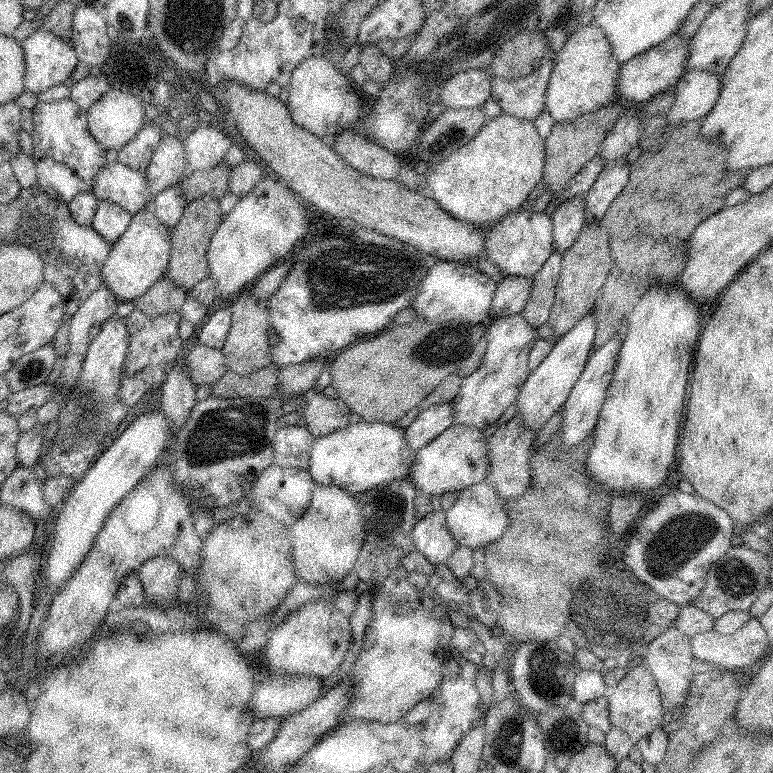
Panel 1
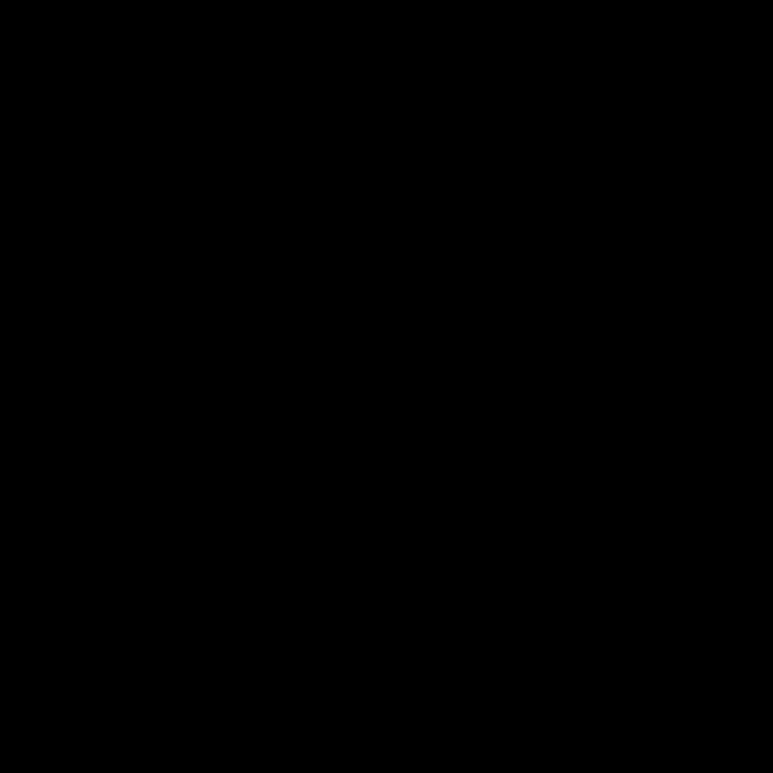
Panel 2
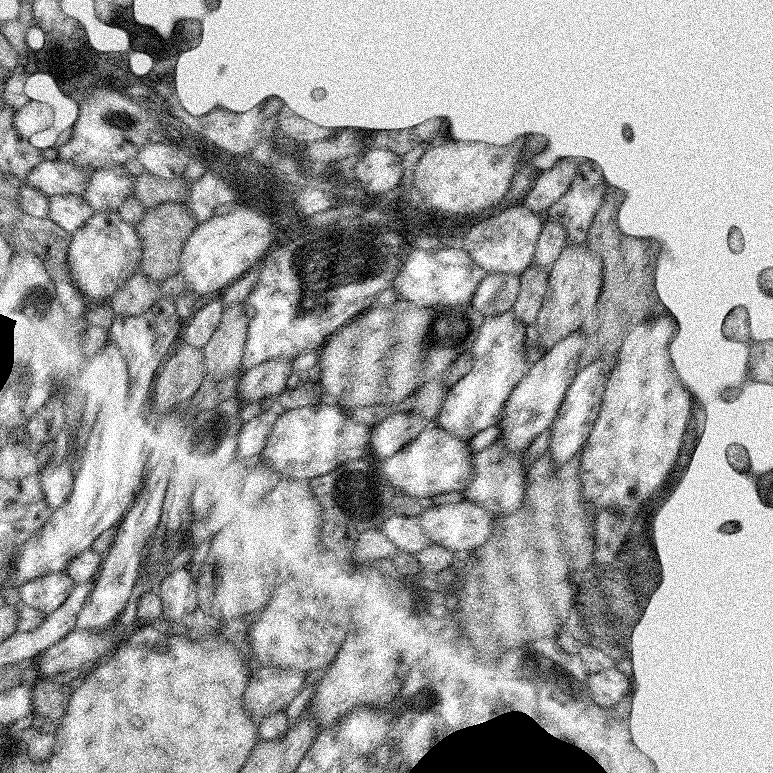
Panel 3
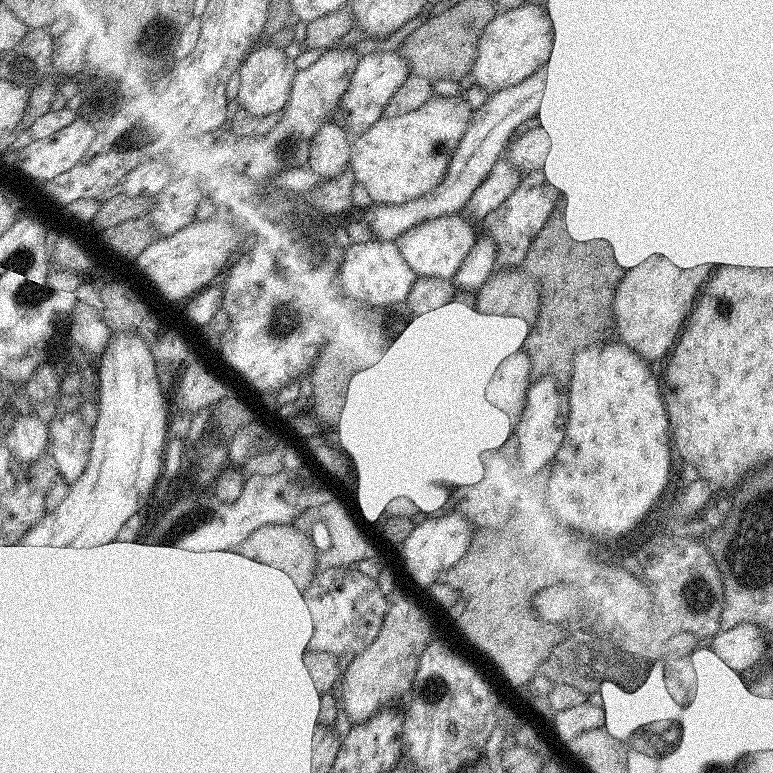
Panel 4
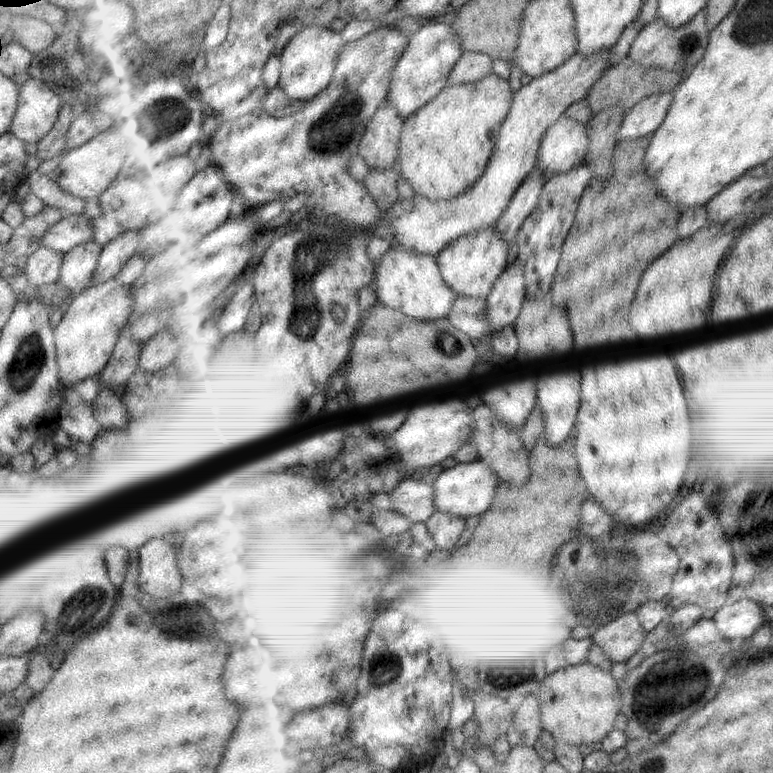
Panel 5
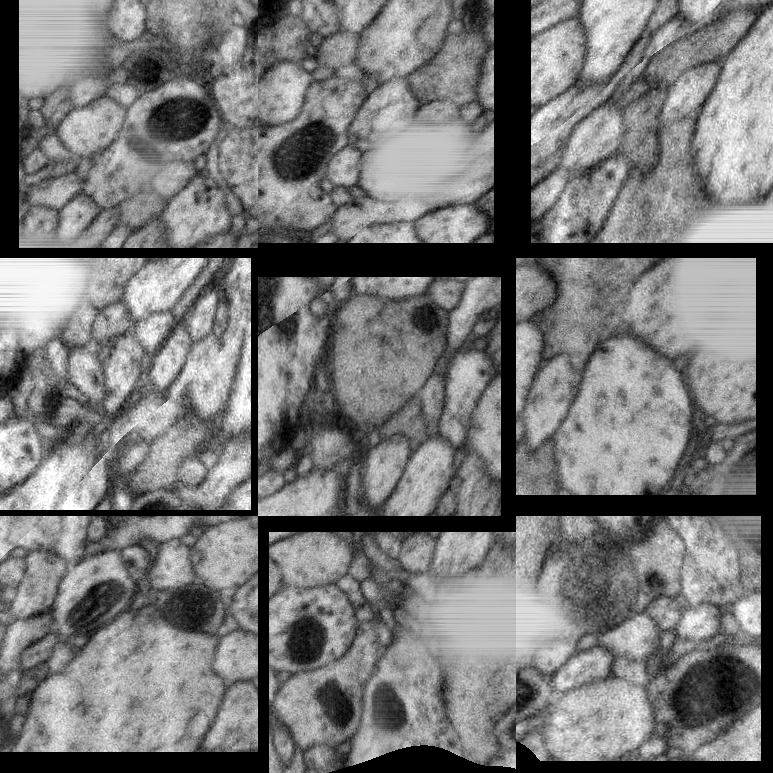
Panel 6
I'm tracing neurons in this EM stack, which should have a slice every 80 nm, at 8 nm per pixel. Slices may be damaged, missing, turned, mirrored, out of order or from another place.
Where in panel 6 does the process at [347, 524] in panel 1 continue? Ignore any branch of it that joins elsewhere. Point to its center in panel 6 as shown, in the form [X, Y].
[314, 560]

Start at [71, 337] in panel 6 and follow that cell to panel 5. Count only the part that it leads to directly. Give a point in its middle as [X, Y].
[124, 364]

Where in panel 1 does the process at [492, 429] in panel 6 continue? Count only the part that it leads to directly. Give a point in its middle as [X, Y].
[543, 393]

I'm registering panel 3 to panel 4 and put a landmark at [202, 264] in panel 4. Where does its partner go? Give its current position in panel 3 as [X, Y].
[227, 263]

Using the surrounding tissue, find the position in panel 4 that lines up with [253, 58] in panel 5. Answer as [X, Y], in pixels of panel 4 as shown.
[212, 75]

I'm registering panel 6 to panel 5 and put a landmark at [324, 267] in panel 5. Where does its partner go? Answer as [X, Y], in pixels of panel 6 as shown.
[286, 287]

